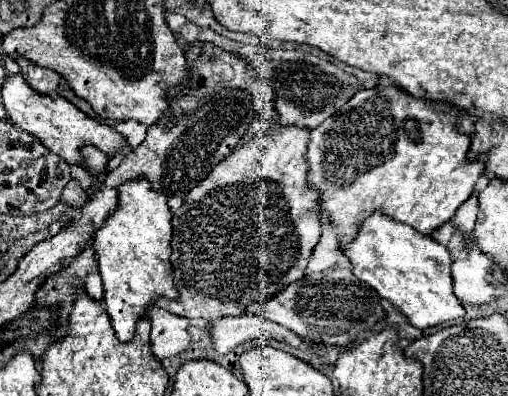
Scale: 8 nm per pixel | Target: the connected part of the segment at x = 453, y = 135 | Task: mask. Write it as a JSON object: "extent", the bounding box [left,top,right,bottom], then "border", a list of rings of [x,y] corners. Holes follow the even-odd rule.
{"extent":[305,85,485,249],"border":[[[377,85],[373,89],[357,91],[337,113],[327,117],[321,127],[311,131],[305,153],[305,161],[309,165],[307,185],[321,193],[317,209],[319,219],[323,213],[327,215],[335,227],[339,249],[355,239],[363,221],[375,211],[385,213],[389,219],[407,223],[423,235],[431,235],[437,227],[455,215],[457,207],[471,197],[473,187],[485,167],[485,157],[475,161],[467,159],[471,139],[455,125],[455,119],[463,115],[463,111],[457,115],[441,113],[435,109],[435,105],[417,101],[399,87]],[[407,121],[417,125],[417,133],[405,129]]]}

